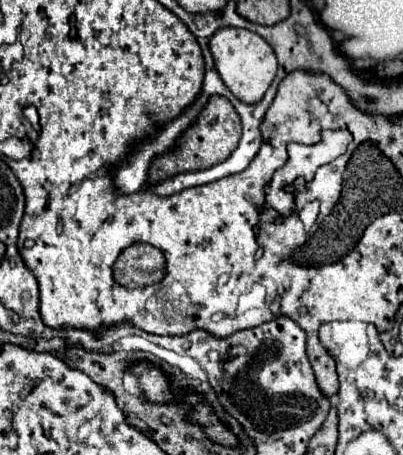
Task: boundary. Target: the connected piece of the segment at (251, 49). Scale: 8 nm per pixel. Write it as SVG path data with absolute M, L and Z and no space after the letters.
M222 28L210 40L216 70L226 88L244 104L258 104L276 76L276 54L272 46L258 34L242 28Z

